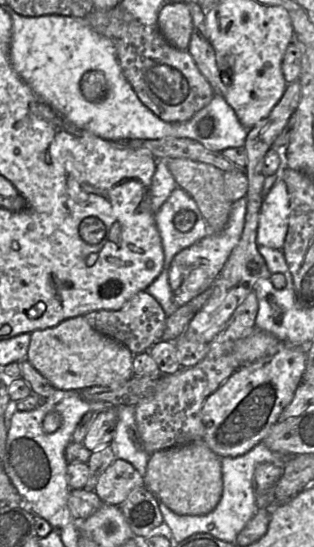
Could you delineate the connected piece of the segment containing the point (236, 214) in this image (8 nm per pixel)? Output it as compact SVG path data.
M244 197L232 204L227 224L221 233L209 233L203 239L181 250L174 256L169 268L168 281L173 300L178 308L184 306L212 286L241 238L245 224L246 202L247 199Z

